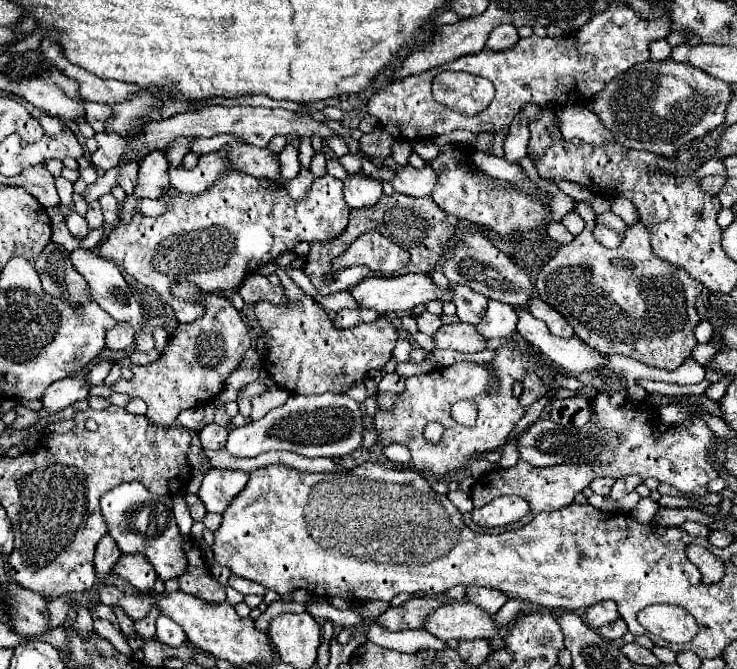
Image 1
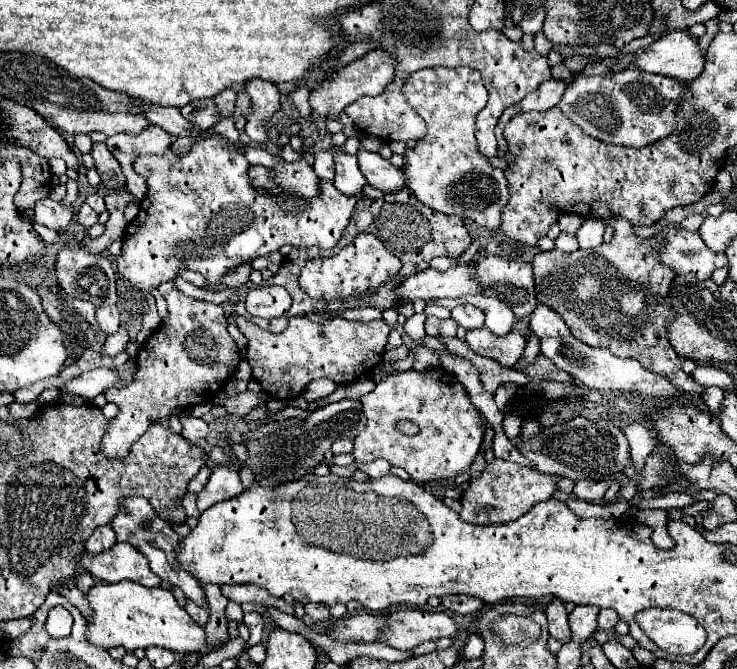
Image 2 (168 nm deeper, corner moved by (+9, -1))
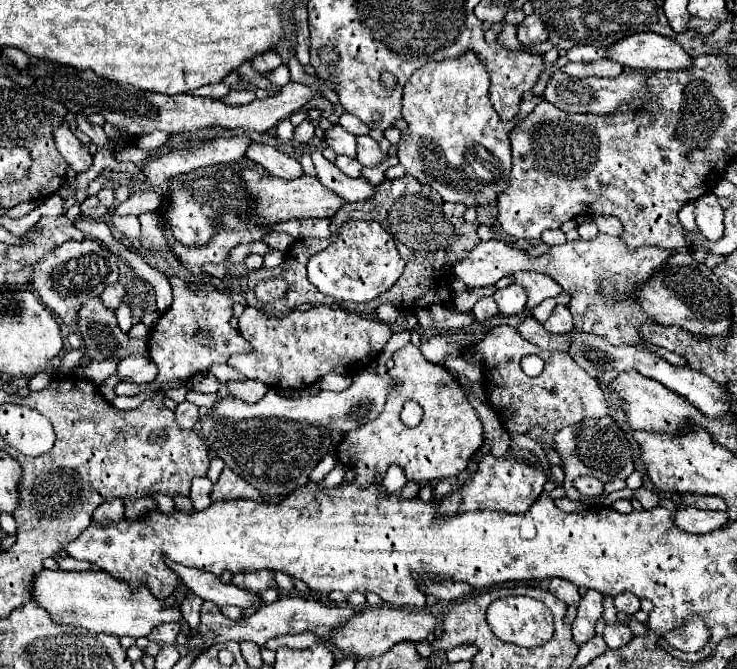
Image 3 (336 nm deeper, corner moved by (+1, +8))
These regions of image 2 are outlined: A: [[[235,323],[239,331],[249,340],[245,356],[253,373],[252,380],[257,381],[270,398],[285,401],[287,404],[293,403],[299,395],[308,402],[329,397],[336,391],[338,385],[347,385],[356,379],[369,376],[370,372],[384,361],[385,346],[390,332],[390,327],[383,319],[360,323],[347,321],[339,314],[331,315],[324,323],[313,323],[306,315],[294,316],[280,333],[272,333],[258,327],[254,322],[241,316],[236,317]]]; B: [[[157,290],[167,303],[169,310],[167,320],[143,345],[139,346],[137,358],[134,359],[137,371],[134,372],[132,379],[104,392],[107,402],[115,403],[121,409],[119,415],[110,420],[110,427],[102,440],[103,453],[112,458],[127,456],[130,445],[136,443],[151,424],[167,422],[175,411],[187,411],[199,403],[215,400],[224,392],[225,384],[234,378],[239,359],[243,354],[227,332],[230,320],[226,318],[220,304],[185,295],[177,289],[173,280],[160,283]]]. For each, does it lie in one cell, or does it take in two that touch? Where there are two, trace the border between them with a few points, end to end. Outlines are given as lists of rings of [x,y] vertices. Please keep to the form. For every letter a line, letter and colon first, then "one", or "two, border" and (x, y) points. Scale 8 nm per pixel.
A: two, border (337, 386), (332, 380), (321, 377), (311, 380), (303, 389), (302, 394)
B: one

